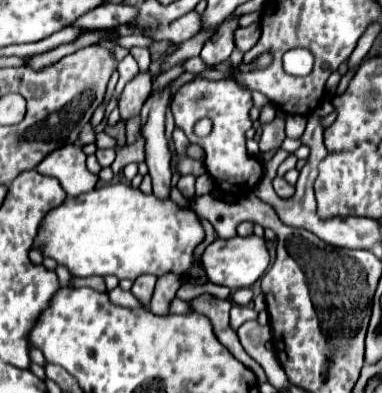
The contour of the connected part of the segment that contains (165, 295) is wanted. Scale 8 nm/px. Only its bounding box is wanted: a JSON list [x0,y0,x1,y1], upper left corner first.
[150,271,180,315]

